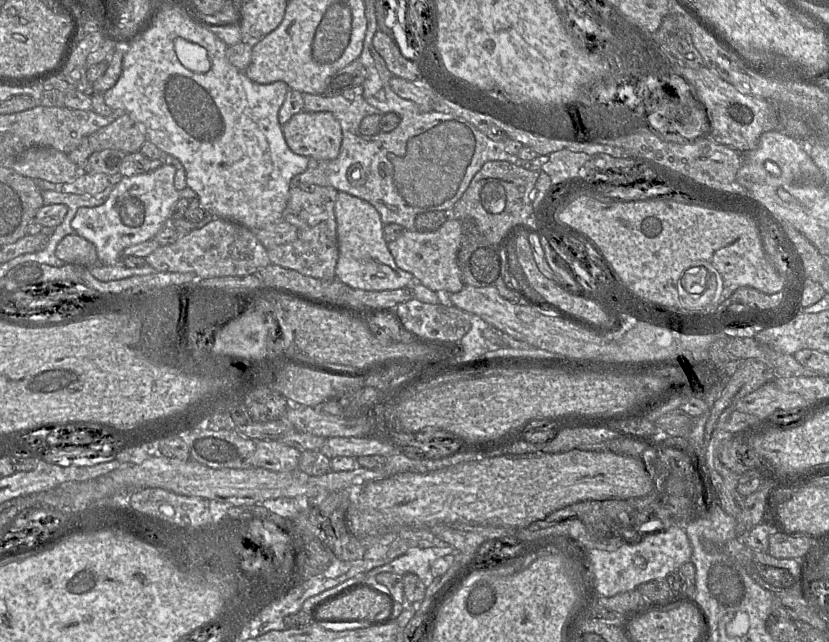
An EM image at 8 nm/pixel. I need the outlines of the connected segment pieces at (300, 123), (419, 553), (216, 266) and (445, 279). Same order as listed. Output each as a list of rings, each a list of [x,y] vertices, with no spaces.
[[[301,111],[282,126],[288,147],[309,159],[330,161],[335,159],[342,143],[339,121],[330,112]]]
[[[452,546],[442,547],[424,547],[424,548],[410,548],[408,551],[395,558],[391,562],[375,567],[371,569],[365,575],[356,575],[343,582],[343,587],[360,582],[368,582],[374,586],[376,590],[379,590],[389,595],[389,589],[382,584],[379,584],[375,576],[382,572],[392,572],[400,575],[406,573],[416,574],[427,588],[434,580],[434,576],[431,573],[432,564],[440,557],[450,555],[454,553]]]
[[[226,219],[194,229],[175,243],[158,247],[145,259],[158,272],[194,273],[200,278],[251,275],[271,263],[267,249],[251,229]]]
[[[449,217],[438,229],[430,232],[419,232],[416,229],[405,231],[399,238],[388,243],[388,248],[396,265],[411,273],[416,282],[432,291],[457,293],[462,290],[457,265],[457,253],[461,243],[461,221]]]

